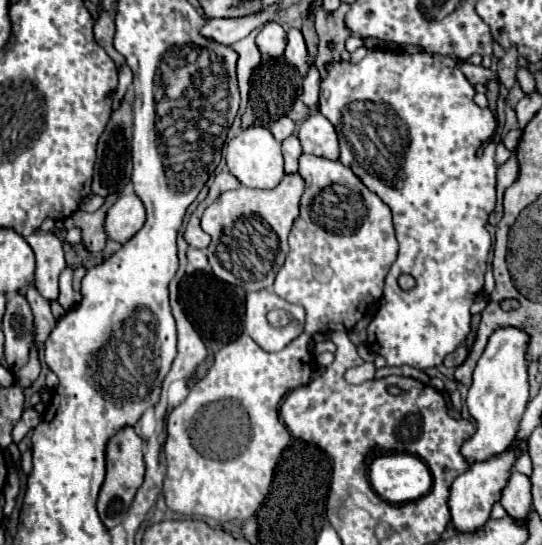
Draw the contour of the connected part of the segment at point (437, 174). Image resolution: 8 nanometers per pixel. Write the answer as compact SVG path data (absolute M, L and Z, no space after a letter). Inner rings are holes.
M368 50L368 54L358 64L350 64L350 62L330 64L328 78L322 82L322 88L320 88L320 112L338 128L336 132L340 138L340 162L344 166L350 166L352 172L364 182L364 186L368 186L372 192L376 192L384 204L388 204L388 208L392 210L392 216L394 216L394 230L396 230L396 240L400 244L400 252L386 276L384 296L382 296L386 304L378 310L378 314L374 316L374 320L368 326L368 348L374 354L384 356L388 366L408 364L418 370L428 370L428 368L440 366L444 356L454 352L466 340L466 336L470 332L470 306L474 304L478 292L484 286L486 260L488 260L488 252L492 246L490 232L486 230L486 220L488 220L488 214L496 206L496 166L494 164L490 168L480 166L480 160L478 160L478 150L480 150L482 142L490 140L496 130L496 118L488 108L480 108L474 104L474 94L476 94L474 86L466 80L466 76L460 70L460 62L452 56L428 54L428 52L416 52L416 54L400 52L398 54L398 52L384 52L384 50ZM366 130L374 130L376 136L360 136L360 132L366 132ZM400 274L414 276L416 286L410 292L404 292L398 288L396 282L398 282Z

